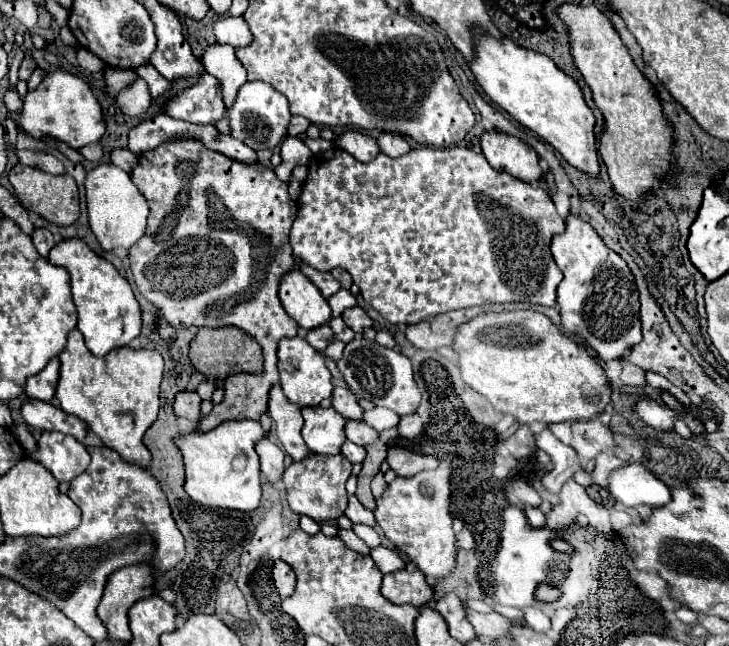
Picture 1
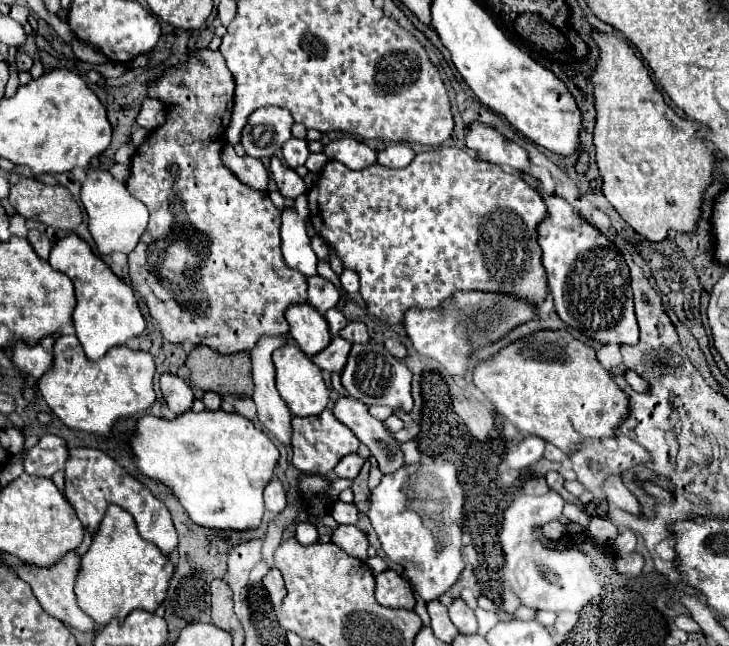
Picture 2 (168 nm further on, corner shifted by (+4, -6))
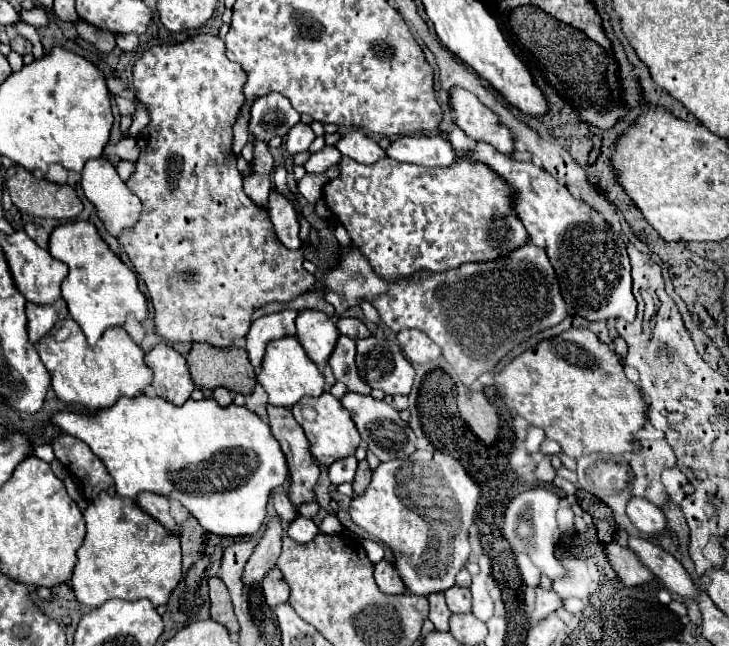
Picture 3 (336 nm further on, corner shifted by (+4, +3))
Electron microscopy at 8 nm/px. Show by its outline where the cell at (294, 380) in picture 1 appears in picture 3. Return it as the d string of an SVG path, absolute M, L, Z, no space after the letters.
M283 337L267 343L261 369L257 373L259 385L267 391L271 405L293 407L305 395L321 395L325 391L325 379L317 365L307 357L297 337Z

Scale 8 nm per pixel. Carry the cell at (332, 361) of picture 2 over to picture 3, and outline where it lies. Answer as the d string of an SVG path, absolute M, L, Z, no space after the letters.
M339 337L337 347L333 357L329 359L329 365L335 373L335 379L345 383L349 391L361 393L361 395L369 395L371 389L367 383L363 383L363 379L357 373L357 365L355 365L355 341L349 337Z

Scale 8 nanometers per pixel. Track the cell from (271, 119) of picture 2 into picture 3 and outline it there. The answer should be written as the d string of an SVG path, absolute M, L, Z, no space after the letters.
M281 93L263 95L251 107L249 131L261 141L285 137L295 123L299 123L299 113Z

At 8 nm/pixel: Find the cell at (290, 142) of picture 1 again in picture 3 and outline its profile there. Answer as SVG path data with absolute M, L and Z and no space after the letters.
M297 123L287 134L286 148L289 153L295 155L297 153L307 151L315 139L315 133L309 125Z

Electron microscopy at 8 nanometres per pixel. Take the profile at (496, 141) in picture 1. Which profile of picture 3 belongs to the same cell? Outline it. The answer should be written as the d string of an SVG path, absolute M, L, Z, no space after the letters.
M451 87L449 105L455 111L455 123L471 139L489 143L507 155L513 151L513 137L507 125L503 125L499 117L477 99L477 95L463 87Z

